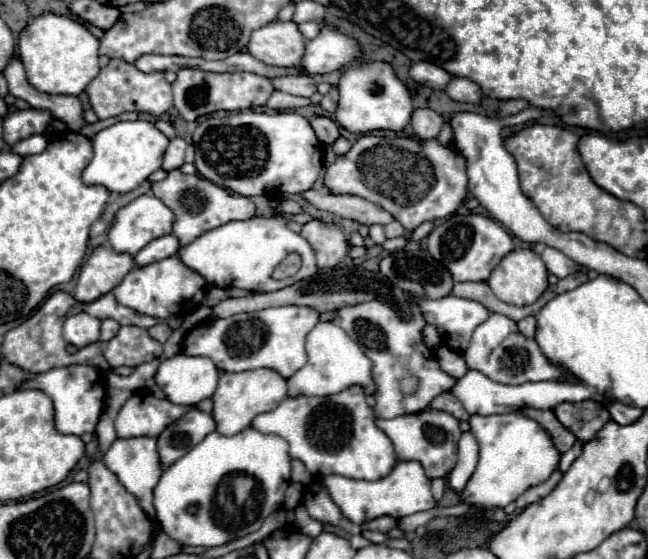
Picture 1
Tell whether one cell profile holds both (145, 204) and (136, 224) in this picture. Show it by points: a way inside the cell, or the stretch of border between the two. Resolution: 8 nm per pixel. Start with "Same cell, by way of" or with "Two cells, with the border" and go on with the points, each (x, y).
Same cell, by way of (143, 222)

